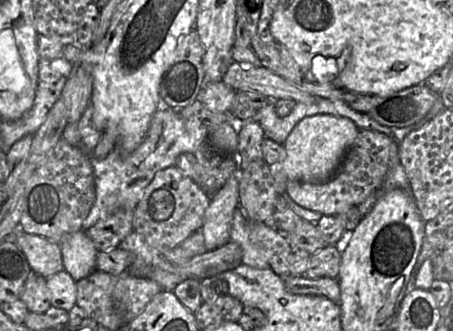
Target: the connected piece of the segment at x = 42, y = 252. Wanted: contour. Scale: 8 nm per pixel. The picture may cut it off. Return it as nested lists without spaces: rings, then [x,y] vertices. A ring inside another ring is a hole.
[[[17,229],[16,244],[34,273],[48,278],[63,270],[59,243]]]

